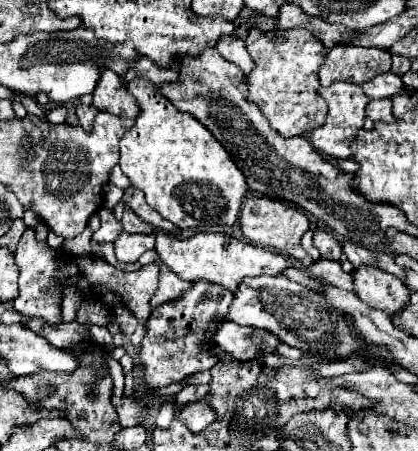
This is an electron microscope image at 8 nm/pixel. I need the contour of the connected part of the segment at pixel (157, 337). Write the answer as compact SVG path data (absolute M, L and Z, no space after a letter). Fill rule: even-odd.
M197 281L177 301L157 307L147 319L147 333L141 341L141 381L149 387L167 387L185 379L187 375L211 369L217 363L217 355L213 353L217 347L213 339L217 327L211 331L211 321L225 319L231 301L233 293L229 293L225 287L209 281Z

